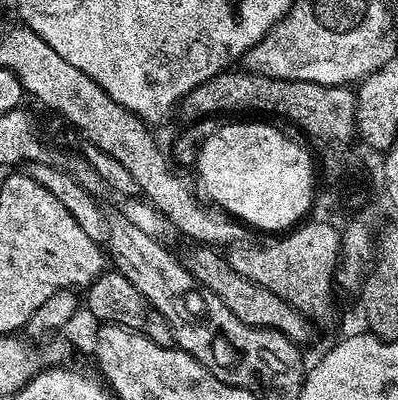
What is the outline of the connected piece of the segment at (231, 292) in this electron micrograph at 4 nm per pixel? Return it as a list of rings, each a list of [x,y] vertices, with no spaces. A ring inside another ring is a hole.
[[[197,245],[192,249],[194,251],[183,255],[187,273],[191,273],[191,277],[195,277],[195,281],[203,289],[215,293],[215,297],[219,297],[219,301],[223,301],[223,305],[227,305],[227,309],[231,309],[231,313],[235,313],[235,317],[243,321],[243,325],[266,327],[271,331],[283,333],[292,343],[305,345],[309,339],[310,320],[300,315],[290,303],[284,303],[282,299],[275,297],[271,289],[263,289],[263,285],[247,281],[243,273],[235,273],[235,269],[231,269],[231,265],[220,250],[204,245]]]

